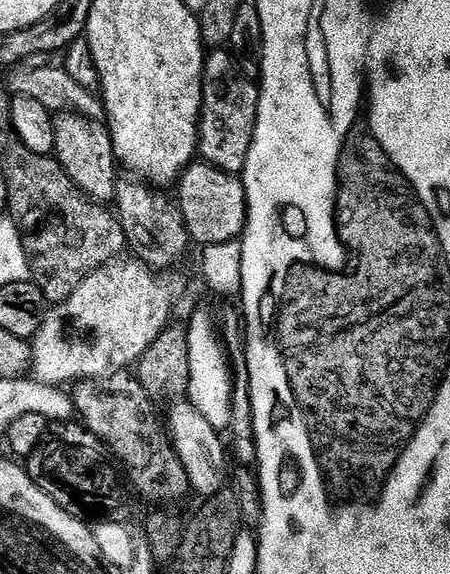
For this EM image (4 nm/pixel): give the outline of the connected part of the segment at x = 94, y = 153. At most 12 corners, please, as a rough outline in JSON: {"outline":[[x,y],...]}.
{"outline":[[72,110],[52,119],[54,157],[101,204],[117,197],[112,135]]}

